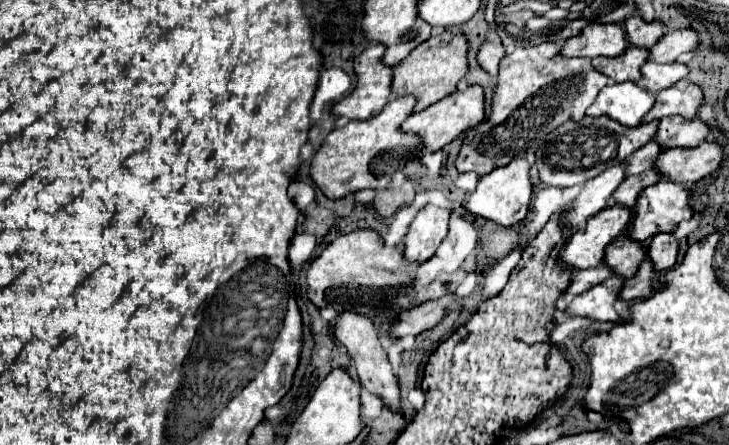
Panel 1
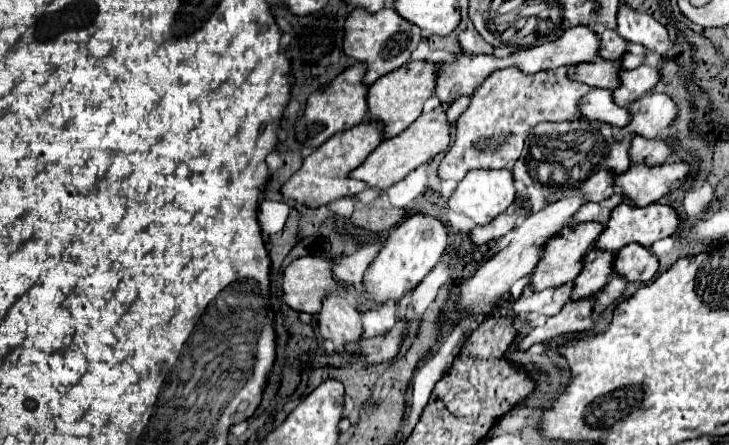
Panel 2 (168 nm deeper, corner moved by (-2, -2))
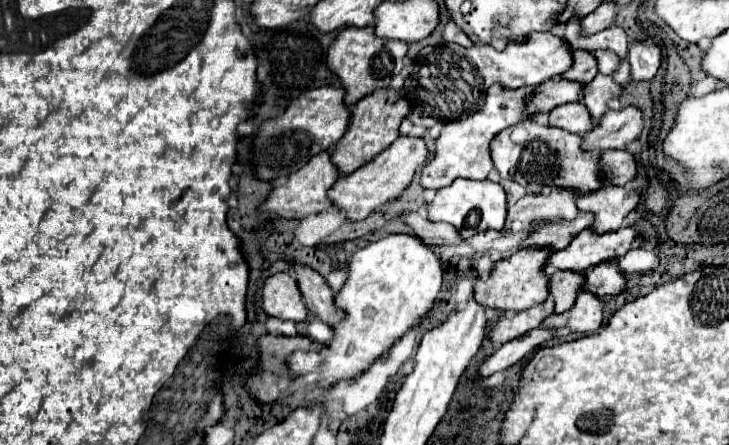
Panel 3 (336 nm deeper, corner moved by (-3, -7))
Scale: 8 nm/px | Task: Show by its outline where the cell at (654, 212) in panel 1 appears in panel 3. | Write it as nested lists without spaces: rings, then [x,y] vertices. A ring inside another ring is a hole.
[[[626,226],[610,234],[590,234],[590,228],[586,228],[570,242],[568,248],[554,252],[548,260],[548,266],[584,272],[600,262],[620,258],[628,250],[640,248],[642,244],[644,236],[634,226]]]

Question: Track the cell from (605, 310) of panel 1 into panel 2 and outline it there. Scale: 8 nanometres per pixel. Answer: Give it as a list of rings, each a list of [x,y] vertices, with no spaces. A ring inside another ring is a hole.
[[[593,297],[589,299],[581,299],[581,301],[569,301],[565,303],[565,307],[549,317],[545,321],[545,325],[541,327],[533,327],[521,341],[519,341],[519,349],[529,349],[535,343],[543,343],[549,341],[561,333],[575,333],[575,331],[587,331],[593,327],[591,321],[591,305],[593,305]]]

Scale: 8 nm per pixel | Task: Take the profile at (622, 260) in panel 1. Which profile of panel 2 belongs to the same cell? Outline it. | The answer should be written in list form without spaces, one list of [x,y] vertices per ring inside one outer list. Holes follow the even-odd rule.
[[[591,249],[583,257],[583,269],[573,279],[571,301],[587,299],[587,297],[595,295],[597,291],[601,291],[601,285],[605,285],[605,279],[611,275],[609,257],[613,257],[613,253],[599,253],[599,249]]]

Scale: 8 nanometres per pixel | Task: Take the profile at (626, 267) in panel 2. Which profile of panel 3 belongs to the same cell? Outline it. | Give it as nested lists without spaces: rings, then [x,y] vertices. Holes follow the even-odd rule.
[[[610,260],[586,270],[584,290],[590,290],[592,294],[604,298],[604,296],[616,296],[624,292],[626,284],[628,284],[626,274],[618,268],[616,260]]]

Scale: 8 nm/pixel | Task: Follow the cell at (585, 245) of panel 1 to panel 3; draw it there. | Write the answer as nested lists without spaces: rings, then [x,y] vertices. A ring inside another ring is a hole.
[[[528,246],[518,250],[516,254],[512,254],[508,260],[502,260],[492,276],[486,282],[478,282],[476,284],[476,292],[474,298],[476,302],[484,304],[484,306],[492,306],[504,312],[520,312],[520,310],[528,310],[536,304],[542,304],[550,290],[546,290],[546,270],[542,270],[542,266],[546,266],[546,258],[552,254],[552,250],[538,250],[536,246]]]

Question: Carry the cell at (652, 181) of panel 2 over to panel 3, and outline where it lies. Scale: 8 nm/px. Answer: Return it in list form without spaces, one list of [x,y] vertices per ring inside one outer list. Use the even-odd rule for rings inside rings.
[[[602,186],[600,190],[588,190],[584,192],[580,198],[578,198],[578,208],[580,210],[590,210],[596,214],[596,220],[592,224],[592,228],[596,232],[610,232],[610,230],[618,230],[622,228],[622,220],[628,216],[628,212],[632,212],[638,204],[640,204],[642,196],[640,196],[640,190],[638,188],[622,188],[622,186]]]

